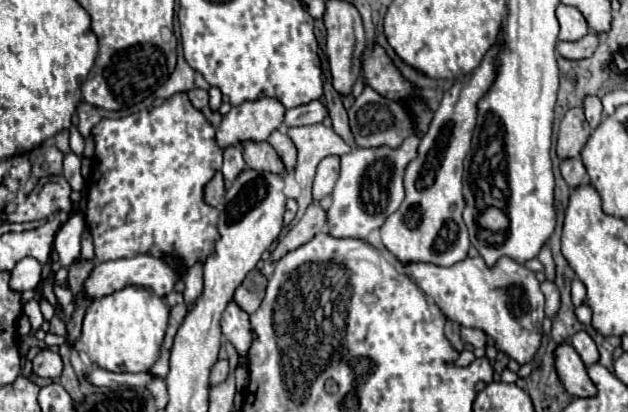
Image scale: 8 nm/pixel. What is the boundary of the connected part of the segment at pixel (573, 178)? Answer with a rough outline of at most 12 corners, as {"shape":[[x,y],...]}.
{"shape":[[579,157],[561,161],[571,191],[589,183]]}

